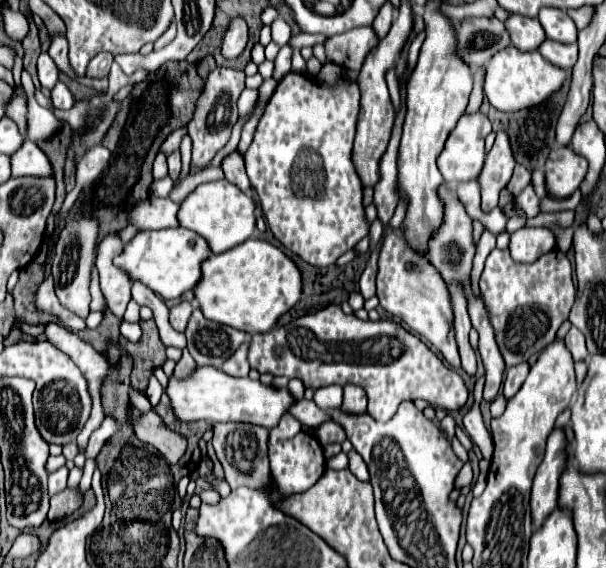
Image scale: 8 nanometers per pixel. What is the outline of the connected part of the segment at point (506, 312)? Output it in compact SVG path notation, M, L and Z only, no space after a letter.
M493 249L487 257L479 285L489 313L489 323L495 331L497 347L507 367L525 361L531 363L537 353L555 339L557 329L569 317L577 293L573 267L567 255L559 249L545 253L535 263L517 263L509 257L509 251Z

